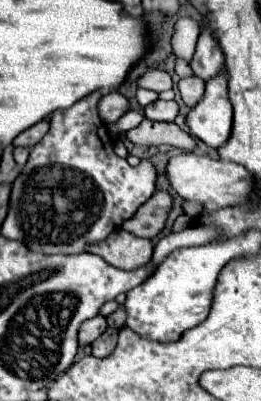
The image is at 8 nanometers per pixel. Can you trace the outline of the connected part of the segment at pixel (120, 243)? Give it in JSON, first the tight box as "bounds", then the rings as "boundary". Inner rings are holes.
{"bounds":[89,230,153,270],"boundary":[[[115,230],[111,232],[111,236],[107,236],[107,240],[103,240],[103,244],[95,244],[95,248],[89,248],[89,252],[103,256],[109,264],[117,268],[135,270],[151,260],[153,244],[147,238]]]}

